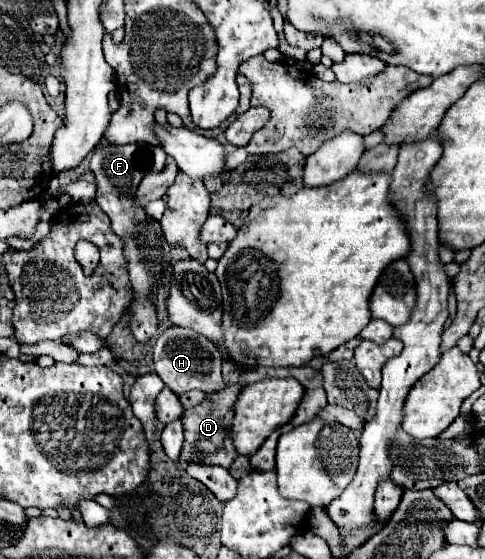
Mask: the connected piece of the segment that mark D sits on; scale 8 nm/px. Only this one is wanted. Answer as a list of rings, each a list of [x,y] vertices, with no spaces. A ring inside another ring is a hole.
[[[229,384],[221,392],[211,392],[205,400],[193,408],[187,408],[181,422],[185,430],[185,444],[181,452],[181,462],[201,462],[201,464],[217,464],[223,468],[231,468],[237,458],[237,450],[233,444],[233,406],[241,392],[241,384]]]

